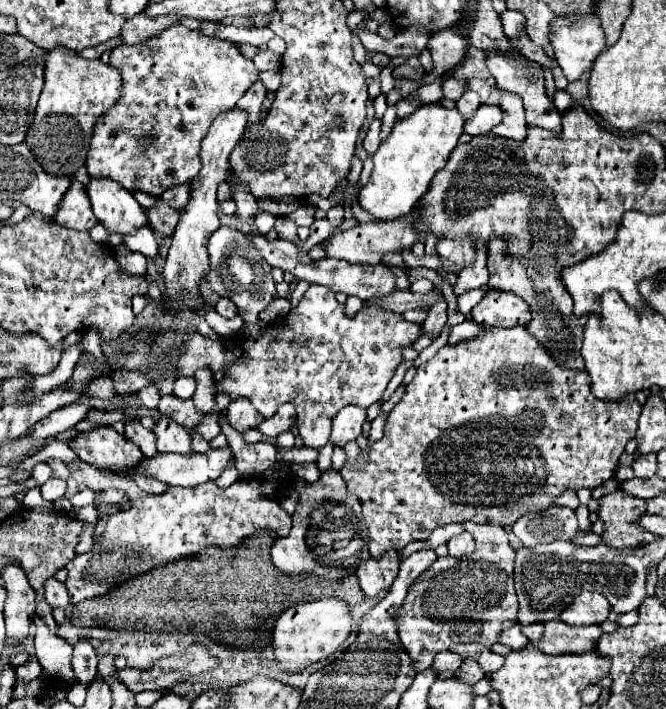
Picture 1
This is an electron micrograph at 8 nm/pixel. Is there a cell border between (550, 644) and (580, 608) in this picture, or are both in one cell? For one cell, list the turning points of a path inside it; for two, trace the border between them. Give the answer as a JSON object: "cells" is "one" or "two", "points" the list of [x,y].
{"cells":"two","points":[[560,617],[564,622],[566,622],[566,624],[572,626],[589,626],[596,624],[600,625]]}

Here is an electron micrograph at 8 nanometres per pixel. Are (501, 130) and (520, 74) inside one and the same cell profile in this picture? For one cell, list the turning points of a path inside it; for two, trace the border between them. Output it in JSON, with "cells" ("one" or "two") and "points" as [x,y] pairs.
{"cells":"two","points":[[497,87],[508,90],[509,93],[514,93],[517,97],[521,98],[525,108],[525,119],[529,125]]}

